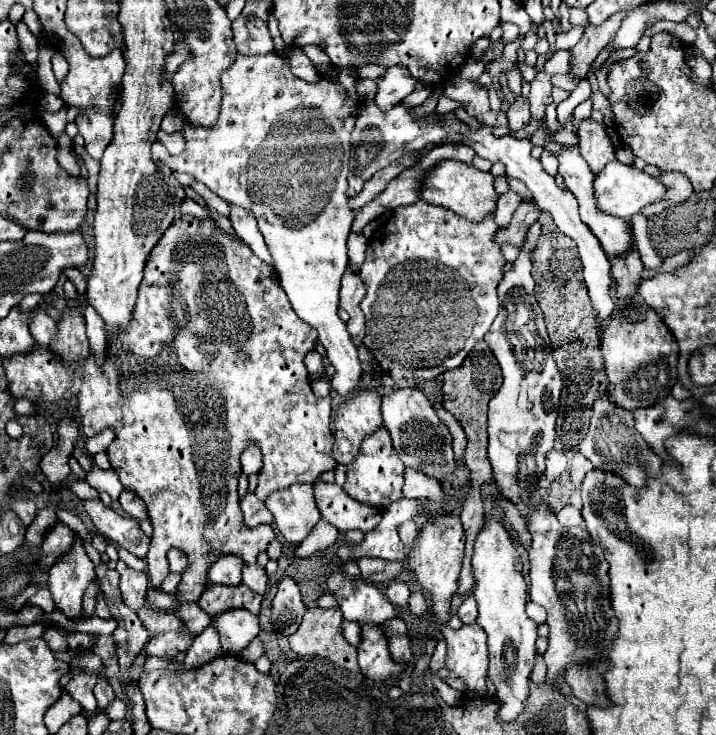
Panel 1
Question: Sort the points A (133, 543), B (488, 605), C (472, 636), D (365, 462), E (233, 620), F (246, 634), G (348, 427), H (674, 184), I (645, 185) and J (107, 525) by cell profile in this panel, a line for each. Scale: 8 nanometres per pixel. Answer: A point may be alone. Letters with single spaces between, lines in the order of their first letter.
A J
B
C
D
E F
G
H
I

